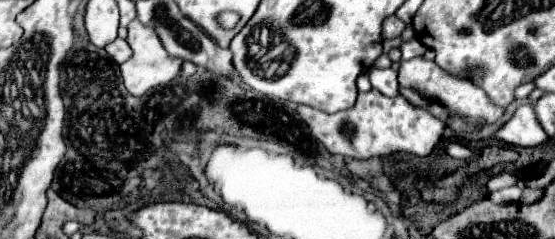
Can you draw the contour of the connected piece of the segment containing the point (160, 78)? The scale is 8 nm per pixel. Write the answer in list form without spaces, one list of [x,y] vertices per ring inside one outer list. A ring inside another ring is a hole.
[[[134,19],[130,25],[128,25],[128,45],[132,47],[134,55],[120,65],[120,73],[122,73],[122,79],[124,79],[124,85],[126,89],[130,91],[130,95],[144,95],[148,89],[152,87],[158,87],[158,85],[166,85],[170,83],[172,79],[178,77],[180,69],[182,69],[182,63],[184,59],[180,57],[170,57],[168,51],[164,49],[160,37],[156,35],[156,31],[152,27],[146,27],[142,25],[138,19]]]

